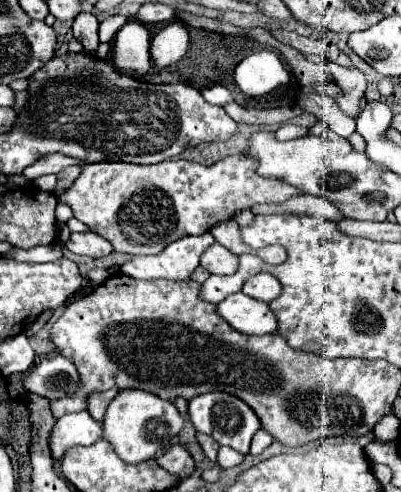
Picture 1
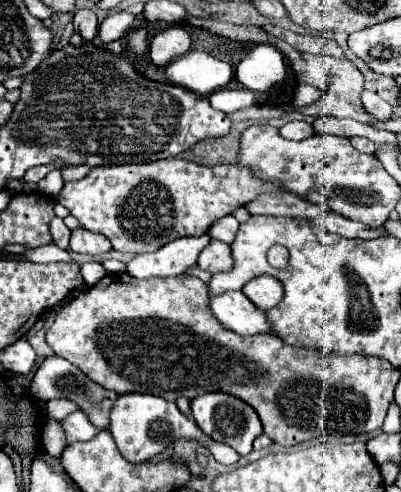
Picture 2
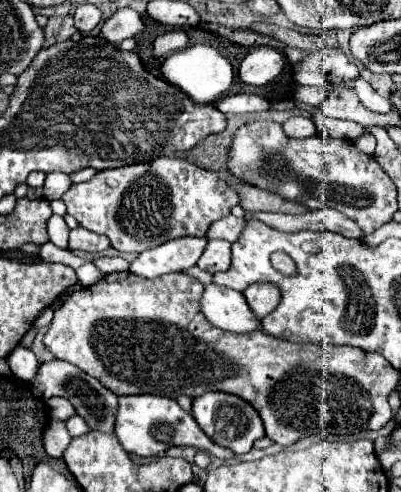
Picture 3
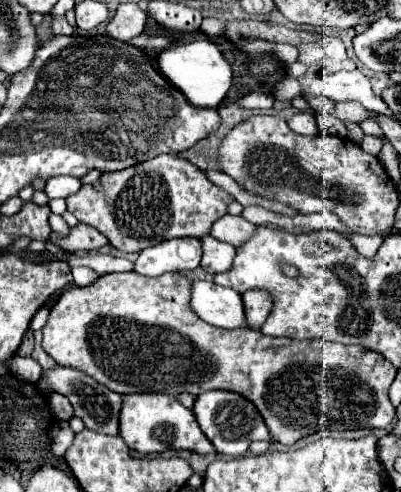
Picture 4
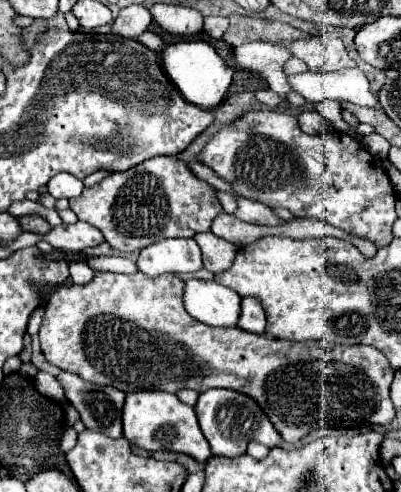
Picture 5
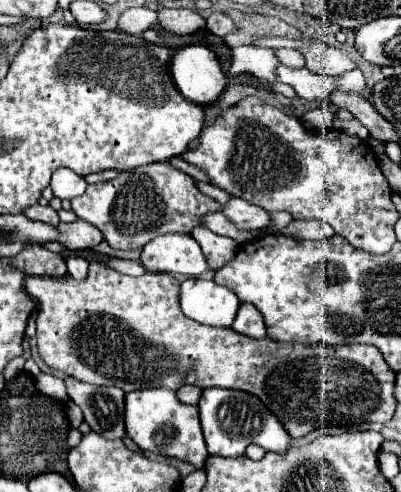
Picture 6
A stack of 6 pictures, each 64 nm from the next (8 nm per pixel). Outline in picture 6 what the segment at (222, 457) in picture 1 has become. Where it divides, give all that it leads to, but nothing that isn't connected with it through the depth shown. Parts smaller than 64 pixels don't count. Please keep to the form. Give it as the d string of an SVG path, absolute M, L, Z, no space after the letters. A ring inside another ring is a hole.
M146 388L126 394L124 422L126 422L126 436L130 436L142 450L186 460L196 468L202 468L208 458L208 450L200 430L198 408L182 404L172 390Z

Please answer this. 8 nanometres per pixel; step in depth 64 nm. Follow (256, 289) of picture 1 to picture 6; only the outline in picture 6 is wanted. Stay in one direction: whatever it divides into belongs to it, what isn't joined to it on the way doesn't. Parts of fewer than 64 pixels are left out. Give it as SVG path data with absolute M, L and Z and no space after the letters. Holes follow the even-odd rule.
M250 302L240 304L238 316L236 316L232 328L244 336L250 336L250 338L266 338L264 318L262 318L260 310L256 306L252 306Z

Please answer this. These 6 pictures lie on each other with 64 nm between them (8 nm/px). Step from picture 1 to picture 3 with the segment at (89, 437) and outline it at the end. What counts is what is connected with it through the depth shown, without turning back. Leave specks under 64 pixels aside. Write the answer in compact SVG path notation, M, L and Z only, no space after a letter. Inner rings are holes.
M74 414L72 418L66 420L66 428L68 428L68 432L70 432L72 438L78 438L78 436L84 436L84 434L90 432L90 426L88 426L88 424L84 422L84 418L78 416L78 414Z

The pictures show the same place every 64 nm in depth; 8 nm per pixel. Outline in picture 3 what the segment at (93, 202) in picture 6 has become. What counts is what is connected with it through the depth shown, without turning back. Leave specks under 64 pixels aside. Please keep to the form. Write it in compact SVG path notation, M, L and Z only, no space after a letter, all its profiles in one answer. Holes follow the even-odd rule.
M156 158L144 164L130 164L122 168L108 168L96 172L88 182L72 184L68 192L62 194L62 202L68 208L68 214L78 220L80 226L92 230L96 234L104 234L110 238L112 248L120 252L144 252L156 248L172 238L180 236L206 236L212 222L230 214L232 206L240 202L236 186L246 184L244 180L236 178L230 170L204 170L196 164L190 164L182 158Z

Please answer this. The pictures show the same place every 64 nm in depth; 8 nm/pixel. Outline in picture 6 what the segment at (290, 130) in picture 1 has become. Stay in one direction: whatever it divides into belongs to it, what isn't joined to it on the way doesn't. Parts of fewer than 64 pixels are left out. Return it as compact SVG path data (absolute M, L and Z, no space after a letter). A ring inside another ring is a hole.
M324 101L321 107L306 112L300 120L302 120L306 130L322 132L322 130L332 128L332 118L338 111L339 108L336 108L335 104Z

